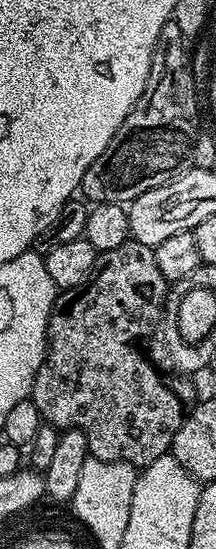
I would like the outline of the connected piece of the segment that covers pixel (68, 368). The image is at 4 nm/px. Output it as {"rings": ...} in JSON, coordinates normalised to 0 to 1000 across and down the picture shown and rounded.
{"rings":[[[583,439],[546,452],[468,455],[417,503],[361,525],[282,528],[222,585],[222,634],[204,659],[157,685],[139,729],[176,743],[190,763],[264,785],[370,783],[407,803],[407,823],[468,845],[579,842],[634,852],[713,845],[782,825],[796,803],[861,760],[861,740],[773,703],[741,696],[722,667],[630,632],[630,621],[727,599],[759,568],[782,515],[731,488],[708,450]]]}

